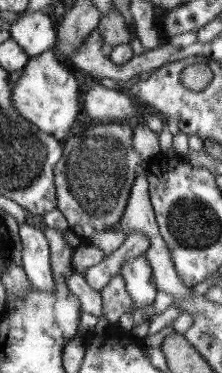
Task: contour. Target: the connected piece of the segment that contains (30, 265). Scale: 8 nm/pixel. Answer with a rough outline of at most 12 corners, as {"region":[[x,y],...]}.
{"region":[[19,224],[22,268],[32,287],[54,291],[49,243]]}

